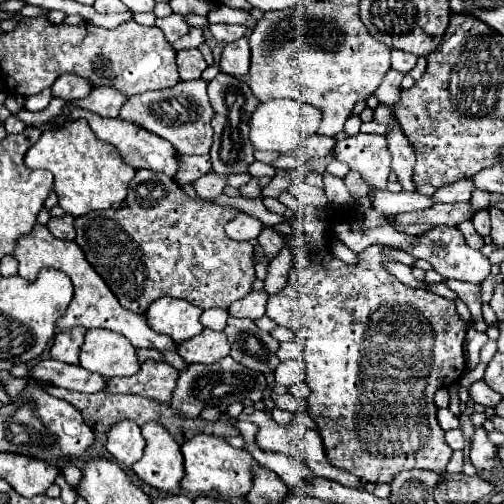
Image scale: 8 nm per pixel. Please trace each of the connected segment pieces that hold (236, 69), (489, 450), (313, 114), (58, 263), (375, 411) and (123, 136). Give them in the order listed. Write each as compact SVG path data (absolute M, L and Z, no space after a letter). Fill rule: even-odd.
M247 37L227 43L221 53L221 61L219 61L221 73L233 75L233 77L245 75L249 71L249 55L251 55L251 51L249 51Z
M475 427L471 437L471 463L477 469L493 469L497 455L497 447L489 441L487 431L483 427Z
M271 99L267 103L259 103L251 115L251 143L261 151L277 151L287 153L301 145L307 137L315 135L321 123L321 111L317 107L289 101L289 99Z
M35 223L31 233L21 235L17 239L17 247L13 251L15 259L19 261L19 275L27 281L33 281L39 273L39 269L43 267L55 267L63 273L69 275L73 287L75 287L75 295L71 305L65 311L65 317L61 317L57 321L59 329L71 329L71 327L85 327L85 329L93 329L93 327L103 327L109 331L115 331L123 337L127 337L131 341L133 347L137 349L145 349L145 347L153 347L165 353L167 363L175 365L175 369L185 369L183 359L177 355L175 347L173 347L173 339L155 333L153 329L149 329L147 321L143 315L135 315L133 311L127 311L125 307L121 307L121 303L117 301L117 297L111 293L111 289L105 285L105 281L97 275L97 271L89 265L89 261L85 259L81 247L75 241L61 241L57 237L53 237L49 233L49 229L41 223Z
M303 233L285 237L285 247L291 249L293 257L311 261L307 267L289 269L287 285L281 293L269 297L265 313L277 325L289 327L303 345L305 381L313 391L307 399L309 417L319 429L327 461L375 485L391 483L405 469L443 473L453 449L445 443L443 429L437 423L433 395L439 387L457 383L461 373L467 371L463 355L465 325L455 311L455 303L431 291L415 291L399 283L383 267L389 259L379 249L385 249L385 245L371 245L359 253L359 263L345 265L333 255L329 241L329 237L313 241ZM321 257L329 257L331 261L323 263Z
M73 107L71 113L69 113L69 121L81 119L81 117L87 119L89 127L93 129L93 133L99 139L103 139L103 141L111 143L115 149L119 149L119 153L125 159L125 163L129 163L133 169L149 169L149 171L155 171L155 173L165 173L169 177L175 177L175 173L177 173L177 161L175 161L175 149L173 149L173 145L169 141L165 141L165 139L149 133L147 129L143 129L139 125L123 121L119 117L117 119L99 117L99 115L95 115L91 111L85 111L81 107Z

